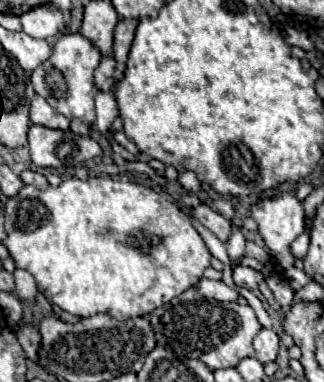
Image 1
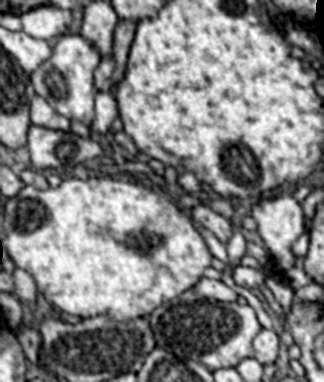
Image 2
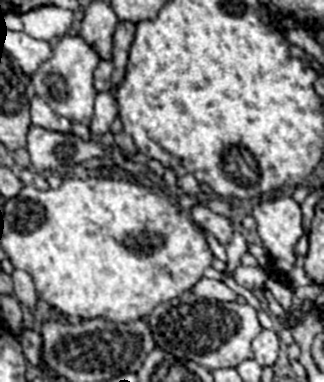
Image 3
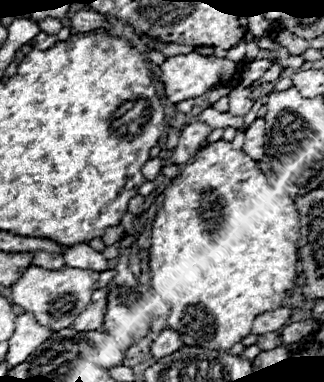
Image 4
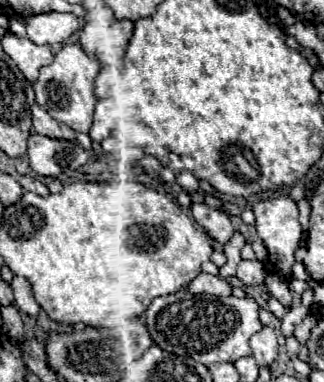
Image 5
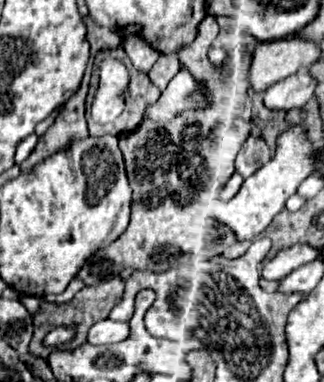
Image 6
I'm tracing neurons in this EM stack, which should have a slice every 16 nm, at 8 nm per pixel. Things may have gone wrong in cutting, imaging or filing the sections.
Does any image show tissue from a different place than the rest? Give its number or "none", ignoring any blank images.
6

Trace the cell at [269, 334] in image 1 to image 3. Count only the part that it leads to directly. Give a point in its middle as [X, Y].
[266, 348]

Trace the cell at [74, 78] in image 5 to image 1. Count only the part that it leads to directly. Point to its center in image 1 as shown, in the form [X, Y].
[67, 80]

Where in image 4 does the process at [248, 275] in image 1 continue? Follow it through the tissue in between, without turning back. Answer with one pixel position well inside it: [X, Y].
[241, 100]

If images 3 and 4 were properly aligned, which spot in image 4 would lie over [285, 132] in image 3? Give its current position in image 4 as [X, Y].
[93, 75]

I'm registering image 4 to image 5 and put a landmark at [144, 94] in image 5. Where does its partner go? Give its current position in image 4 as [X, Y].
[68, 216]

